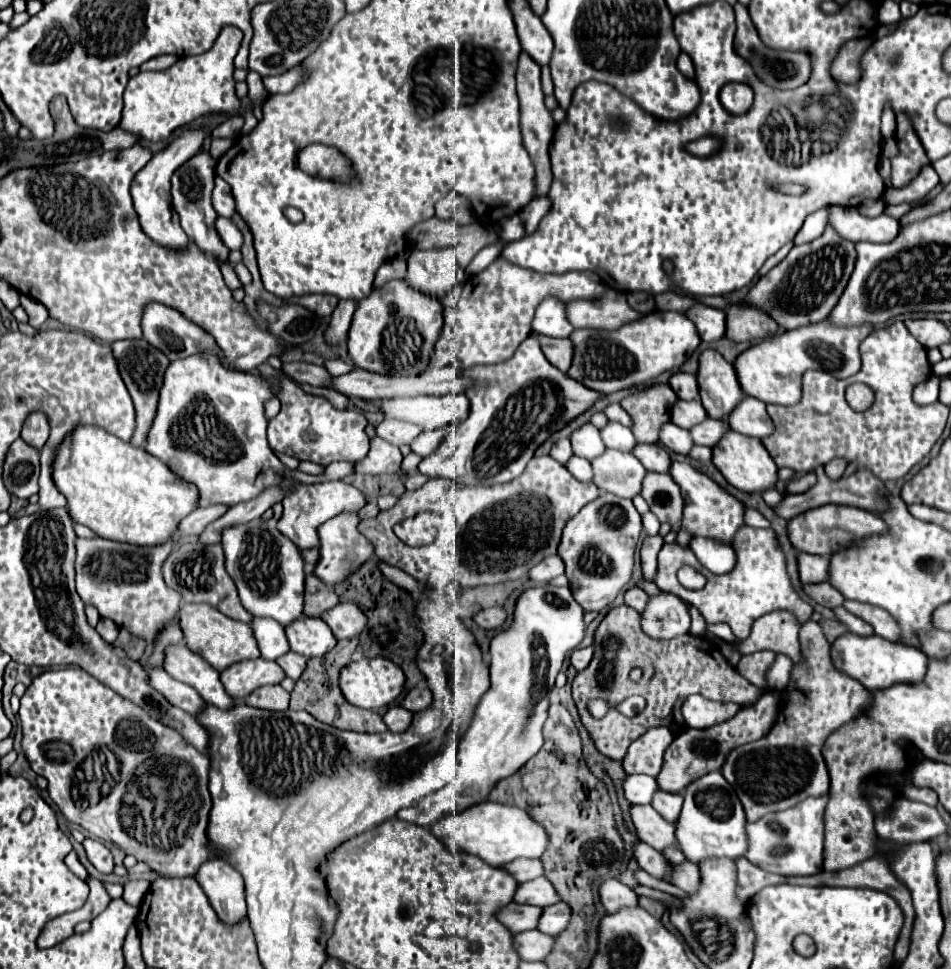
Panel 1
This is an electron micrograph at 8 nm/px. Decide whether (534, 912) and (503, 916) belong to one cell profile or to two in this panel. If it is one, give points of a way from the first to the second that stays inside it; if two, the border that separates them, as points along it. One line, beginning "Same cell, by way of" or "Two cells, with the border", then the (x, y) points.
Same cell, by way of (519, 918)

